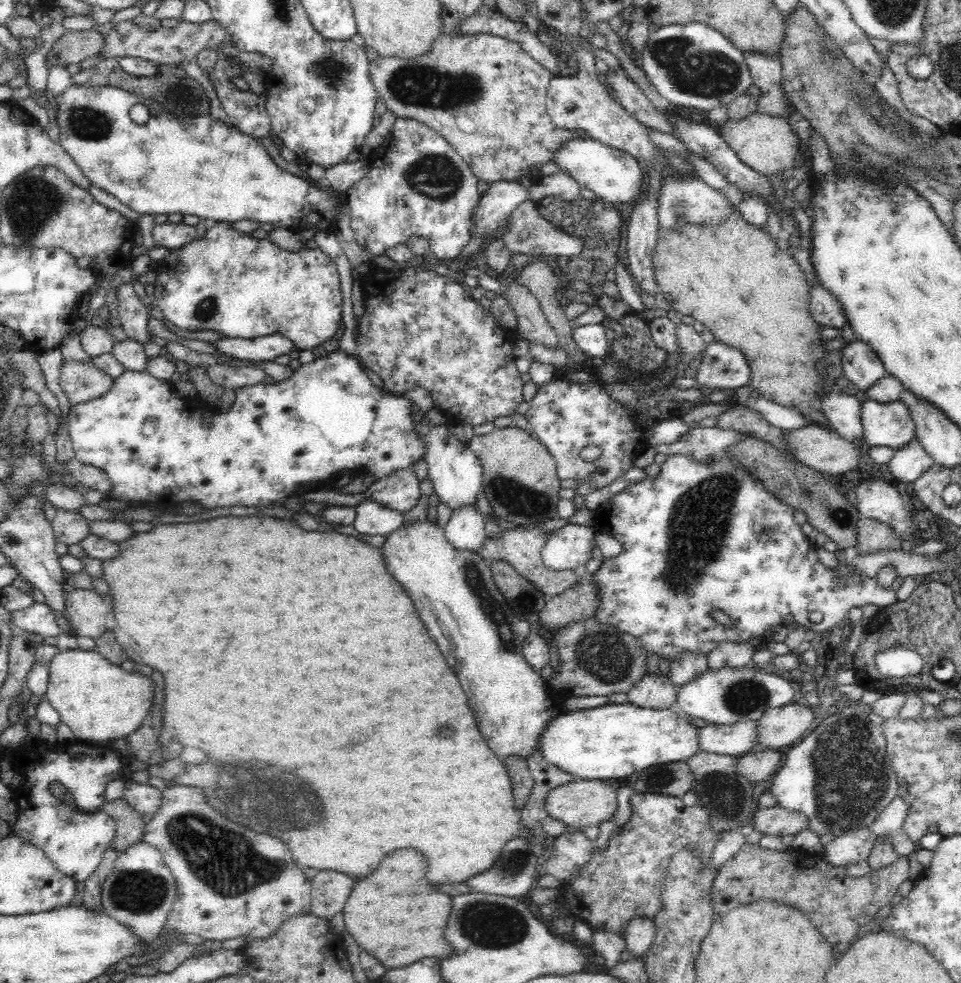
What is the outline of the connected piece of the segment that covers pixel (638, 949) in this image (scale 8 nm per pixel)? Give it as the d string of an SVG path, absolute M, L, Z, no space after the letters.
M634 918L626 930L625 949L636 960L643 960L648 955L656 939L656 925L647 918Z

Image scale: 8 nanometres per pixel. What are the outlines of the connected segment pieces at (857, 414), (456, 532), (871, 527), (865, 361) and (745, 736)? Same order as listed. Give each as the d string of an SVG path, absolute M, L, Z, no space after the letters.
M833 389L819 405L826 414L835 432L846 442L863 445L864 427L862 426L861 403L854 395L846 395Z
M460 508L452 511L450 521L444 529L446 542L456 550L476 552L487 540L482 515L476 508Z
M861 518L857 522L856 528L856 550L857 556L868 556L876 552L886 552L886 550L897 550L901 547L900 537L894 537L894 532L888 527L876 523L870 518Z
M853 341L846 345L842 352L844 378L856 384L859 390L867 391L887 374L880 357L865 342Z
M756 722L732 726L707 724L697 728L698 751L707 754L739 757L756 749Z

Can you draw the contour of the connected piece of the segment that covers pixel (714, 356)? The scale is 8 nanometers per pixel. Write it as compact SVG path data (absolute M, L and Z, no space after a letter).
M714 341L701 355L695 381L703 391L741 390L749 382L749 368L742 352Z

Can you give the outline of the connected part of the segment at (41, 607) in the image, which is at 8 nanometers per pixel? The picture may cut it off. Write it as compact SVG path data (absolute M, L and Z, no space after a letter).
M33 602L28 608L11 613L11 621L17 631L37 634L42 638L58 638L62 627L56 619L56 613L47 604Z

